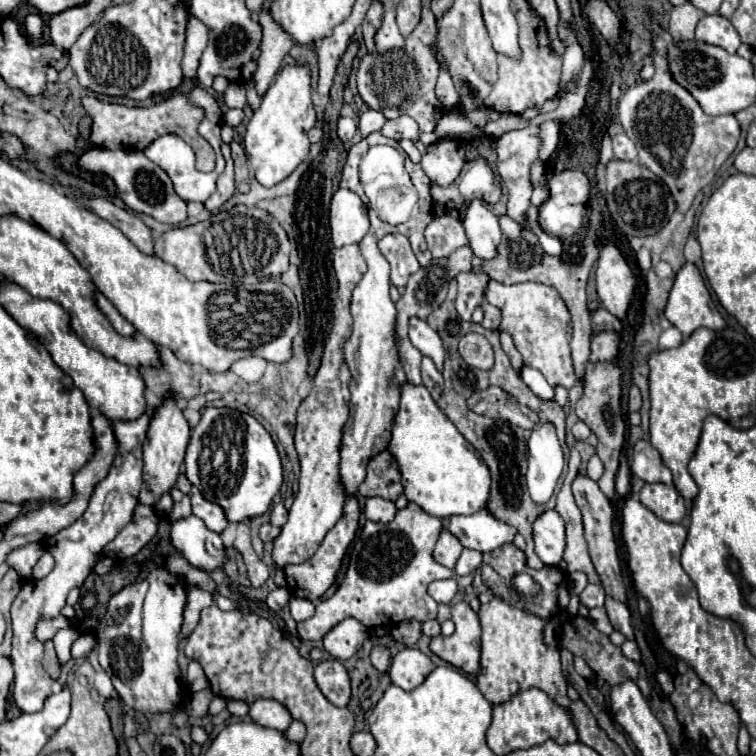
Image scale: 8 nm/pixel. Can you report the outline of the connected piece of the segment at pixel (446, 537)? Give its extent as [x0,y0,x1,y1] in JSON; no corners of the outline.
[434,531,464,569]

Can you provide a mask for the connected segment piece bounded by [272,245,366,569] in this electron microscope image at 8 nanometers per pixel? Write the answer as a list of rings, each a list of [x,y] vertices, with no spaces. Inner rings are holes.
[[[358,245],[340,247],[334,251],[334,271],[338,279],[338,301],[334,305],[334,325],[332,333],[326,341],[322,365],[314,377],[314,389],[302,401],[298,409],[298,423],[296,423],[296,451],[300,457],[300,489],[290,507],[290,517],[282,527],[280,535],[274,539],[272,559],[276,569],[284,569],[288,563],[306,563],[316,549],[320,547],[326,533],[336,525],[342,515],[342,505],[346,501],[344,487],[340,485],[338,477],[338,461],[340,461],[340,435],[342,427],[348,419],[348,401],[350,401],[350,371],[344,363],[342,345],[352,333],[352,317],[348,311],[352,289],[362,279],[366,271],[366,261],[360,255]]]

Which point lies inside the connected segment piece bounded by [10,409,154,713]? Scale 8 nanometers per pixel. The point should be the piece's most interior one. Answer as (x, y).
(76, 548)

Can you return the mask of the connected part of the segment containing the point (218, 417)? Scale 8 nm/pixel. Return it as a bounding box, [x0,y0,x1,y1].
[186,407,282,523]

